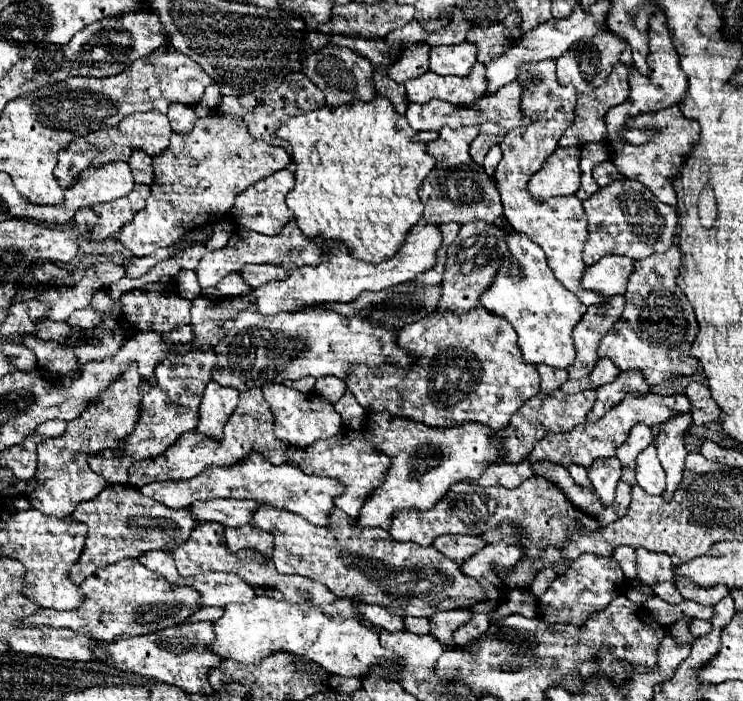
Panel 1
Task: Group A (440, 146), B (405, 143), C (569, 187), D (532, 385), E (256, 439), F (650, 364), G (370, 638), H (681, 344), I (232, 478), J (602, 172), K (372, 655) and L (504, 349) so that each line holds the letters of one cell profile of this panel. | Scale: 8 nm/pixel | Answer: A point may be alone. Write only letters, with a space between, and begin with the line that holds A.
A
B
C
D L
E
F H
G K
I
J

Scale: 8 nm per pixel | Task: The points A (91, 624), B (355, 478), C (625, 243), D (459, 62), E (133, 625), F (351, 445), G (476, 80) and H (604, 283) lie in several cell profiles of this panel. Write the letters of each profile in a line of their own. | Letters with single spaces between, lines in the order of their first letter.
A E
B F
C
D
G
H

